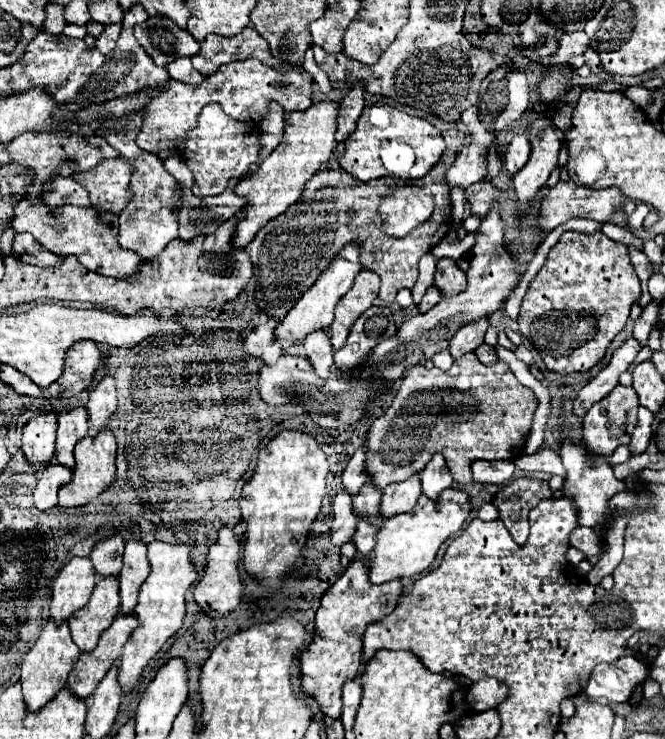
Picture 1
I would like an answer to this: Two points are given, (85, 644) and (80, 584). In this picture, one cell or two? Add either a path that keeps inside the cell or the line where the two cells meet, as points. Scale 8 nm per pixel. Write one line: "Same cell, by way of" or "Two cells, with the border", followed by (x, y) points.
Two cells, with the border (67, 621), (77, 611), (80, 611), (87, 605), (99, 577)

